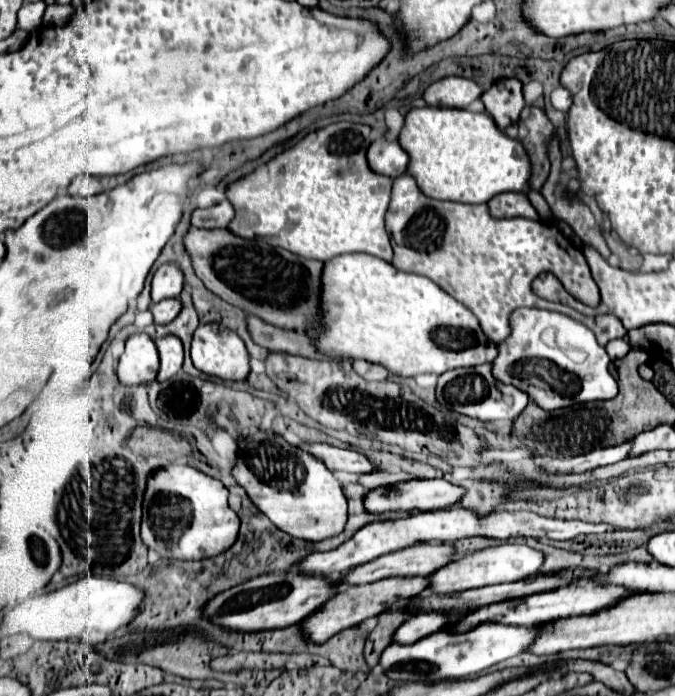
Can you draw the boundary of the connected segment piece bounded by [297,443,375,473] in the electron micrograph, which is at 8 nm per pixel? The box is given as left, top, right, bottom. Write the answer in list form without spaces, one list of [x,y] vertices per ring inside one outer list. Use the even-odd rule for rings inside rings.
[[[299,443],[297,445],[301,451],[313,455],[315,459],[323,461],[325,467],[333,473],[345,471],[345,473],[371,473],[375,467],[367,461],[367,457],[359,451],[351,449],[339,449],[327,443]]]

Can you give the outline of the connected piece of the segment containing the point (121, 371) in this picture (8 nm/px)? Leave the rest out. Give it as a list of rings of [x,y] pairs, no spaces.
[[[145,333],[131,335],[125,343],[125,351],[119,357],[117,377],[121,383],[145,385],[157,377],[159,371],[159,355],[153,339]]]

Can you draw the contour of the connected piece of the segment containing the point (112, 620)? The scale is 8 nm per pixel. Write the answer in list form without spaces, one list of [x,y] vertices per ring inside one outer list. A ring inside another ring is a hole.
[[[87,575],[63,589],[33,597],[23,605],[23,609],[17,609],[15,627],[7,625],[3,629],[7,633],[27,631],[33,639],[53,639],[53,641],[77,639],[83,631],[93,627],[103,633],[115,633],[131,623],[131,619],[139,613],[141,601],[143,601],[143,593],[135,585]]]

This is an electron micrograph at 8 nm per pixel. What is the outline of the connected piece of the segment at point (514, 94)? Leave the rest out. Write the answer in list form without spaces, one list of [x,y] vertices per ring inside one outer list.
[[[497,79],[487,91],[483,91],[481,101],[485,105],[485,111],[497,123],[497,127],[505,129],[519,119],[525,107],[523,93],[521,93],[521,81]]]

